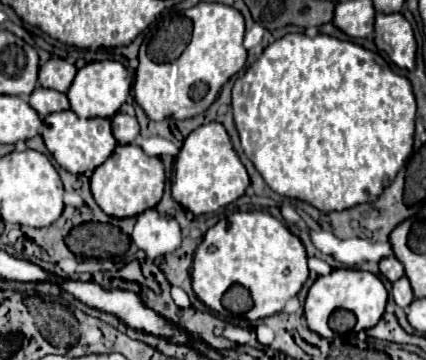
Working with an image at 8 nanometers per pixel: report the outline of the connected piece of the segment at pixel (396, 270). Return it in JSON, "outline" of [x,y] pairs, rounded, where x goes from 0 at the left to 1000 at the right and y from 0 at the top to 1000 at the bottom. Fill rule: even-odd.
{"outline":[[[899,717],[894,728],[890,728],[890,744],[894,744],[894,761],[913,778],[913,783],[932,783],[946,761],[951,761],[951,750],[946,750],[946,733],[932,722],[932,717]]]}

